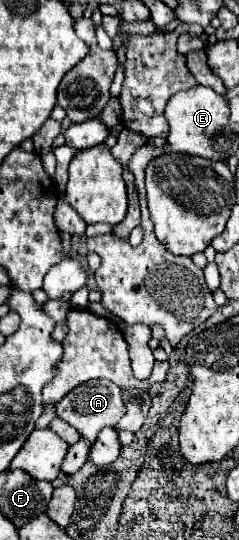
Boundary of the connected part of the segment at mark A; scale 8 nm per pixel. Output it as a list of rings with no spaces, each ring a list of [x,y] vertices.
[[[93,379],[89,383],[77,385],[73,391],[69,391],[69,395],[65,395],[65,399],[61,399],[55,405],[55,409],[57,409],[57,417],[67,421],[71,427],[75,427],[89,443],[95,443],[97,433],[101,429],[115,427],[119,419],[125,415],[125,405],[121,401],[121,389],[107,379]]]

